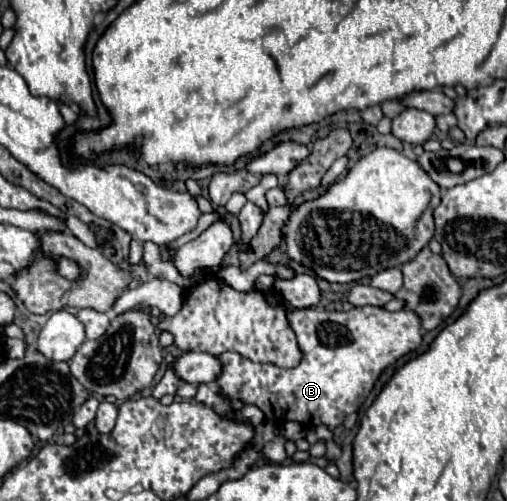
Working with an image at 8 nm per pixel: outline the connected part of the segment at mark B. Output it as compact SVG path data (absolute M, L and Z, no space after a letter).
M354 306L348 312L328 312L324 308L290 310L288 320L298 336L302 362L296 368L252 362L236 352L220 354L224 364L216 386L230 398L258 406L266 420L296 420L304 428L326 424L334 430L344 418L356 412L372 392L380 374L398 358L414 352L422 344L420 318L412 310L388 312L378 306Z

